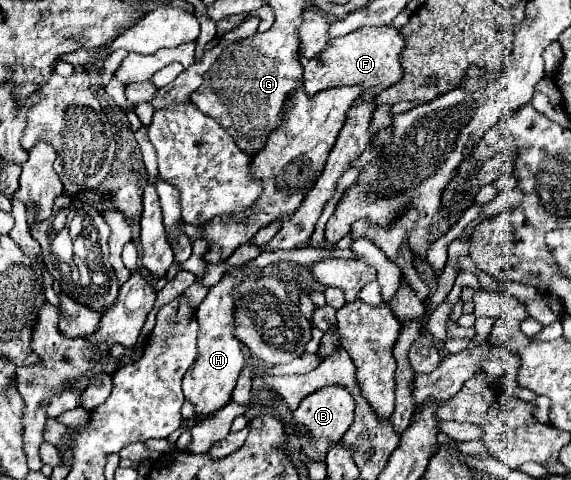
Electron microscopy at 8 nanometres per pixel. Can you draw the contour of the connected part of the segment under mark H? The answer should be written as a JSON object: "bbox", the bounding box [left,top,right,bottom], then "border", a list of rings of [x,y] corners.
{"bbox":[183,271,259,419],"border":[[[233,271],[233,273],[225,275],[217,285],[213,285],[209,289],[205,301],[195,311],[195,317],[199,321],[197,359],[187,369],[187,375],[183,377],[183,393],[185,393],[185,399],[193,403],[197,419],[205,419],[205,417],[215,415],[219,409],[223,409],[231,401],[231,395],[233,395],[233,389],[237,385],[239,373],[245,365],[241,343],[233,335],[235,321],[231,319],[231,311],[233,311],[235,299],[231,299],[231,287],[235,287],[235,283],[241,283],[243,279],[251,279],[251,277],[255,279],[259,275],[239,273],[239,271]]]}

